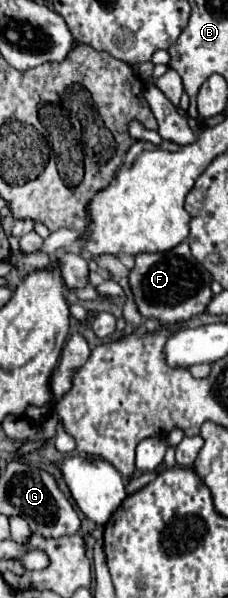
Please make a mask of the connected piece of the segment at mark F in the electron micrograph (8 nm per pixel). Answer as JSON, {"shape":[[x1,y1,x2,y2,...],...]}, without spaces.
{"shape":[[186,241,166,253,136,255,136,265,128,279,140,315,144,319,158,319,160,323,178,323,200,315,212,299,212,275,192,257]]}

